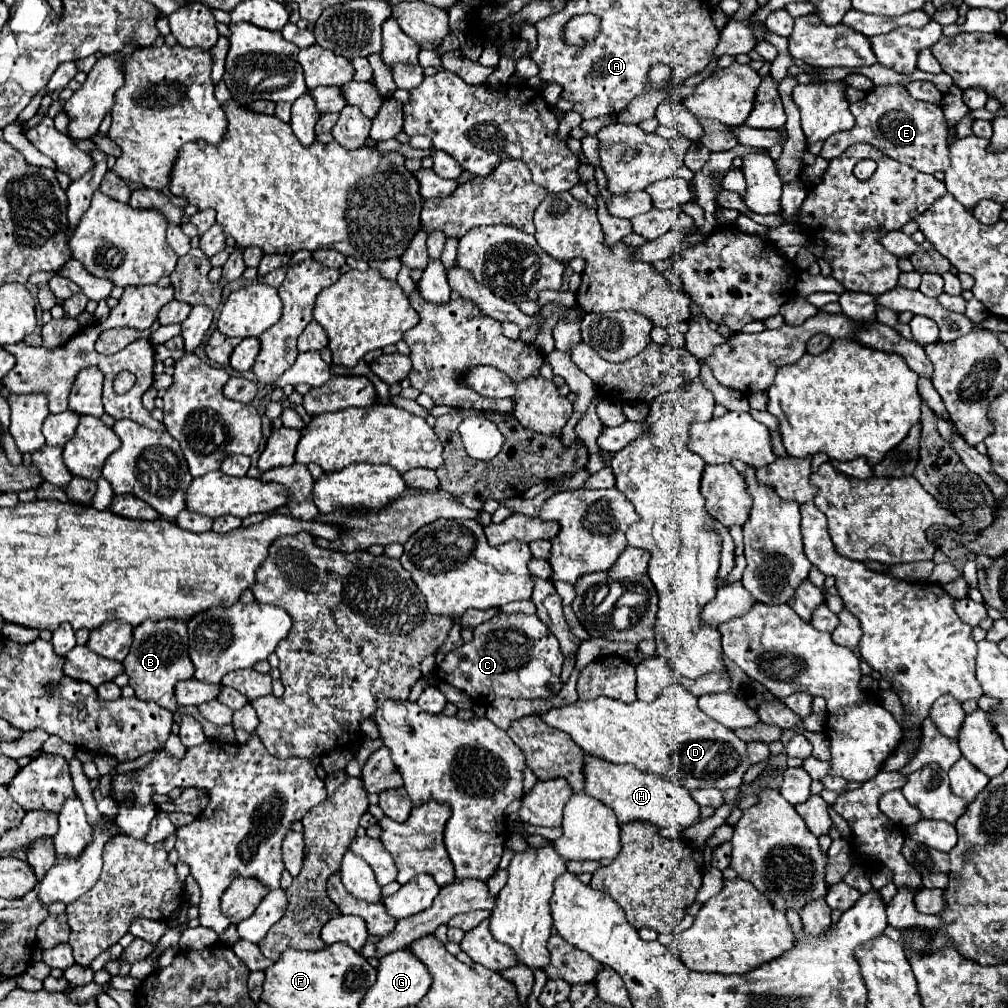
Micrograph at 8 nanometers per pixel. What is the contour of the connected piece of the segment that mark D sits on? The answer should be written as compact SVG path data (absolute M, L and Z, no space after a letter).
M670 684L654 702L636 700L632 704L626 704L620 700L612 700L608 696L600 696L596 700L578 700L562 708L552 708L538 716L548 726L566 732L586 754L614 764L634 764L640 772L658 774L668 780L676 780L676 784L684 786L686 790L738 788L742 784L744 772L750 768L746 744L740 738L736 738L732 730L724 728L720 722L706 716L698 708L698 698L690 694L682 684Z

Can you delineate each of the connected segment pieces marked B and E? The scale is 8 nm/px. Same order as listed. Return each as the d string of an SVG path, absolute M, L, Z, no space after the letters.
M144 622L144 626L136 626L134 630L134 642L130 646L130 652L126 656L124 672L130 678L130 686L136 692L136 698L140 700L154 700L162 708L168 708L170 712L176 712L178 704L174 700L174 684L178 680L188 680L194 676L194 666L188 656L188 630L184 622Z
M876 86L864 100L850 106L856 116L852 130L836 132L822 146L822 156L826 160L840 156L848 146L856 142L868 142L880 152L886 152L896 162L908 164L924 174L934 174L938 170L946 172L948 162L948 144L946 144L946 118L940 106L930 102L914 100L904 86Z

